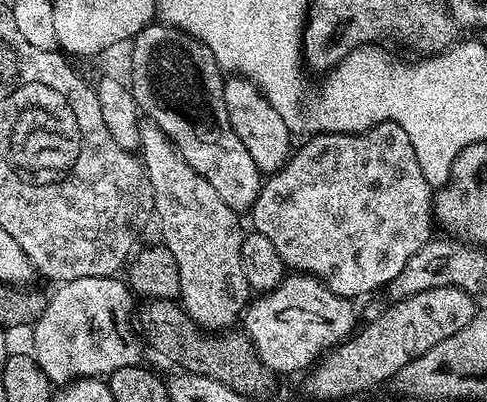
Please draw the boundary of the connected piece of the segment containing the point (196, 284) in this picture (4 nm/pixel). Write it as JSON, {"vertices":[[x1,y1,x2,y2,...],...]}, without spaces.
{"vertices":[[144,120,140,123,141,140,138,149,139,157,144,164,144,170,148,173,150,188,154,192,154,204,156,205,155,221,160,221,160,234,162,245,170,252,174,252,174,261,178,264,178,276,180,277,179,305,183,306,194,321,208,332,224,332,237,325,238,319,247,310,250,301,250,289,243,270,242,244,246,235,245,228,240,227,241,215,231,210,214,192,210,180,198,176,190,164,180,157,176,145,168,139,162,128,155,126,153,122]]}

